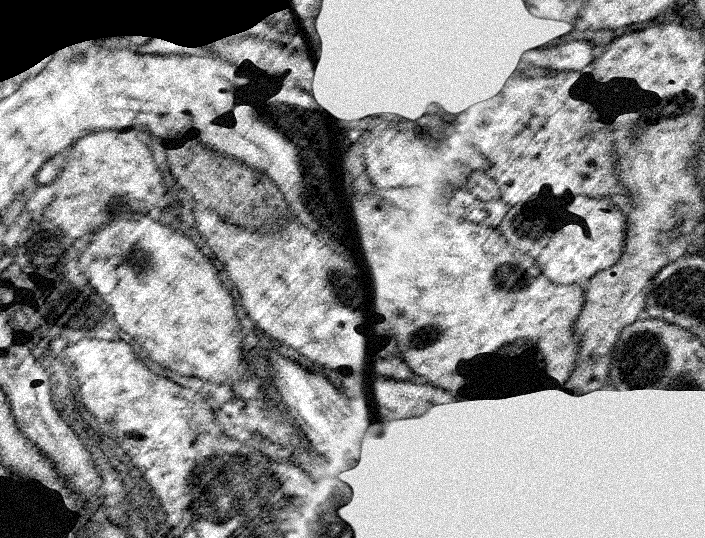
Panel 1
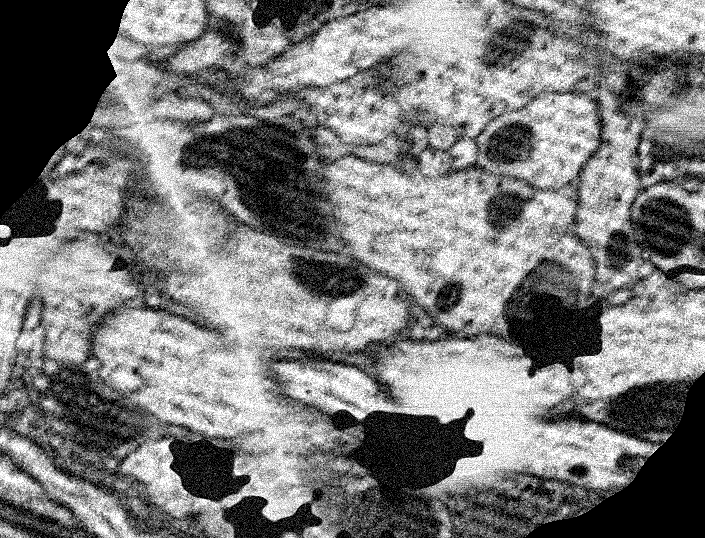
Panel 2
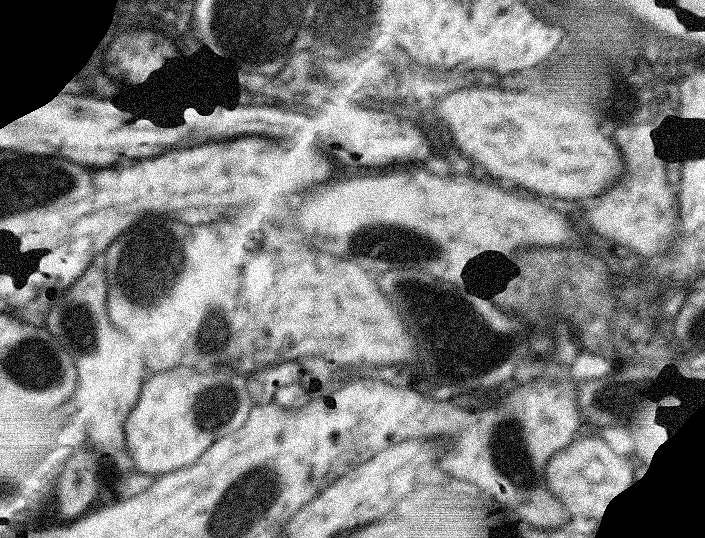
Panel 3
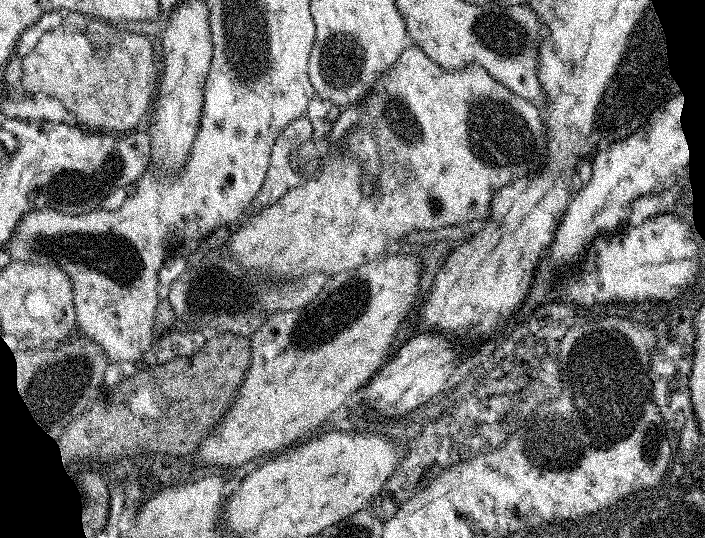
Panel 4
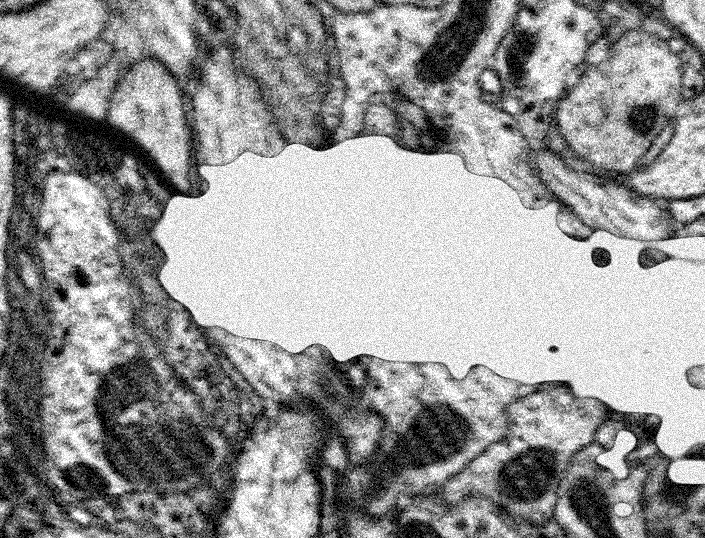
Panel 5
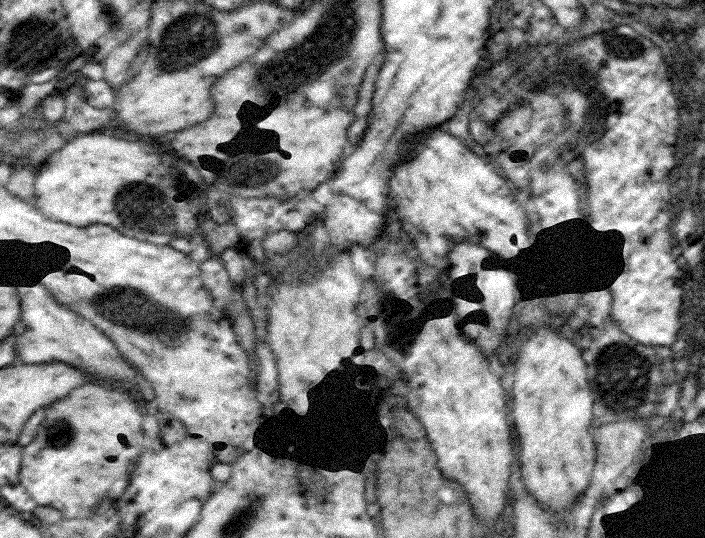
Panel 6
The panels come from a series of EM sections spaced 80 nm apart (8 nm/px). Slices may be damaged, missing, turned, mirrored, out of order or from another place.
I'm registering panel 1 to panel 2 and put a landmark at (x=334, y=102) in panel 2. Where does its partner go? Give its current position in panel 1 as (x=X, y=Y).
(x=383, y=133)

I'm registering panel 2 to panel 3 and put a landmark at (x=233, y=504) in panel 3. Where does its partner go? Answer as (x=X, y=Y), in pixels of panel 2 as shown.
(x=513, y=43)

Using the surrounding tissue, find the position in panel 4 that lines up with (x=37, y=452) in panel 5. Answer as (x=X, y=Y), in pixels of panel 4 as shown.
(x=642, y=503)

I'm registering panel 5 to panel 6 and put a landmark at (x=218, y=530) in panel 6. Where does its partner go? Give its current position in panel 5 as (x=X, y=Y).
(x=488, y=22)

